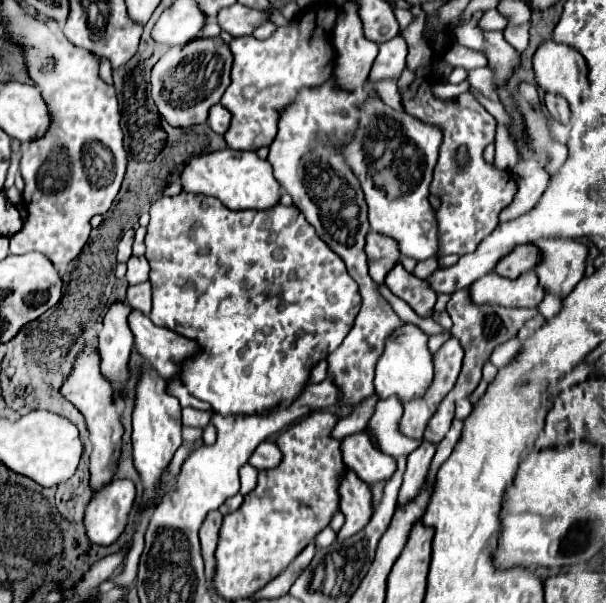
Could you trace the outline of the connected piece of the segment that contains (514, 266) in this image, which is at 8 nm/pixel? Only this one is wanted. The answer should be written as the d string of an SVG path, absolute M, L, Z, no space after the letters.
M516 245L510 251L510 255L504 255L496 263L494 273L514 279L514 277L520 277L522 273L526 273L528 269L532 269L536 261L538 261L538 249L534 245Z

